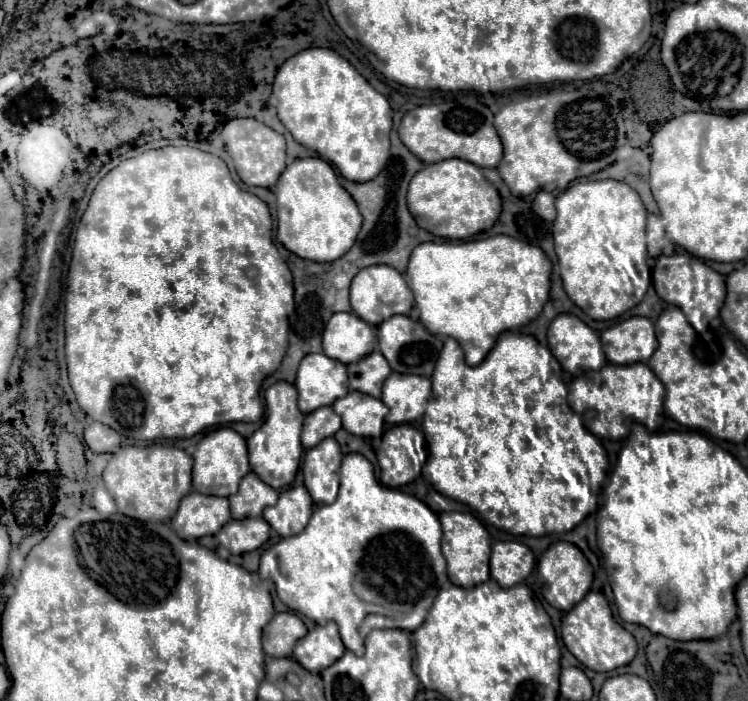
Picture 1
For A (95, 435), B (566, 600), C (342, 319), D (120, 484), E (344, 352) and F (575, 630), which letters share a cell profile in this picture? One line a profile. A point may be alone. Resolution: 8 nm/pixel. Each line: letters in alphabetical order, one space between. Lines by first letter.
A
B
C E
D
F

